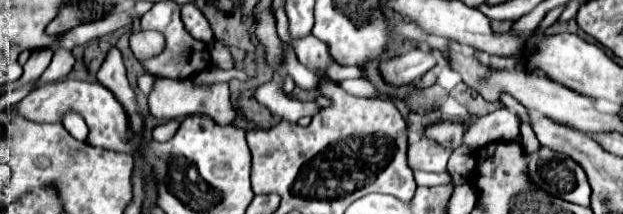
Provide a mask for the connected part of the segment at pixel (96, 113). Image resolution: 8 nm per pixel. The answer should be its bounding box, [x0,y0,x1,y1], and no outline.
[17,79,133,151]

